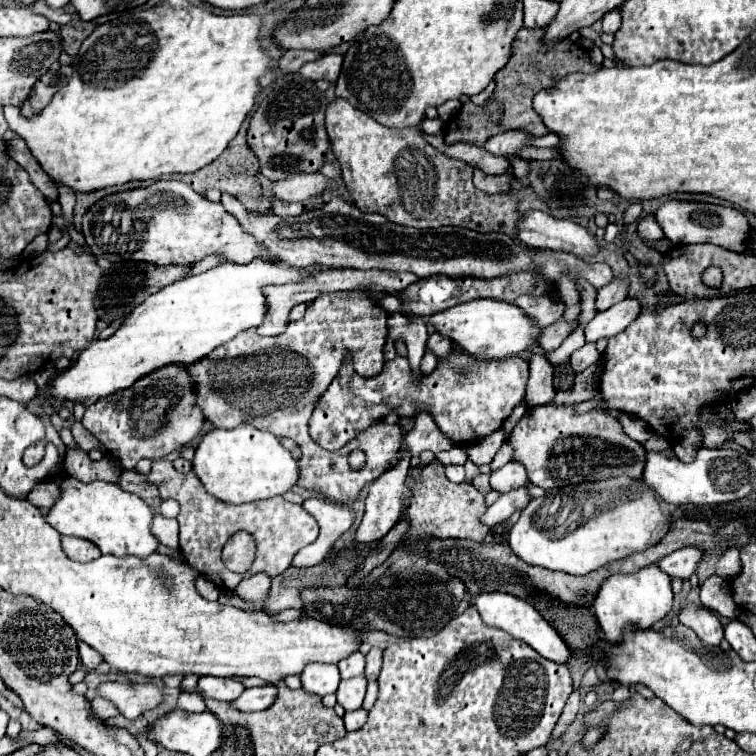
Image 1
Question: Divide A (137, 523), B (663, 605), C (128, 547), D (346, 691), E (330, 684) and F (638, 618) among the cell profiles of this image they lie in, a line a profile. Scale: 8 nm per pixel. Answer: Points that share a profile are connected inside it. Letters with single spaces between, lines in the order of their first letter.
A C
B F
D
E

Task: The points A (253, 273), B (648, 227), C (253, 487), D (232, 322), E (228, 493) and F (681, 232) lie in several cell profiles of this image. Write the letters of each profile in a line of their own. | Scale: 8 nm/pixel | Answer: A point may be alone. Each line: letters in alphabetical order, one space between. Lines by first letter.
A D
B
C E
F

